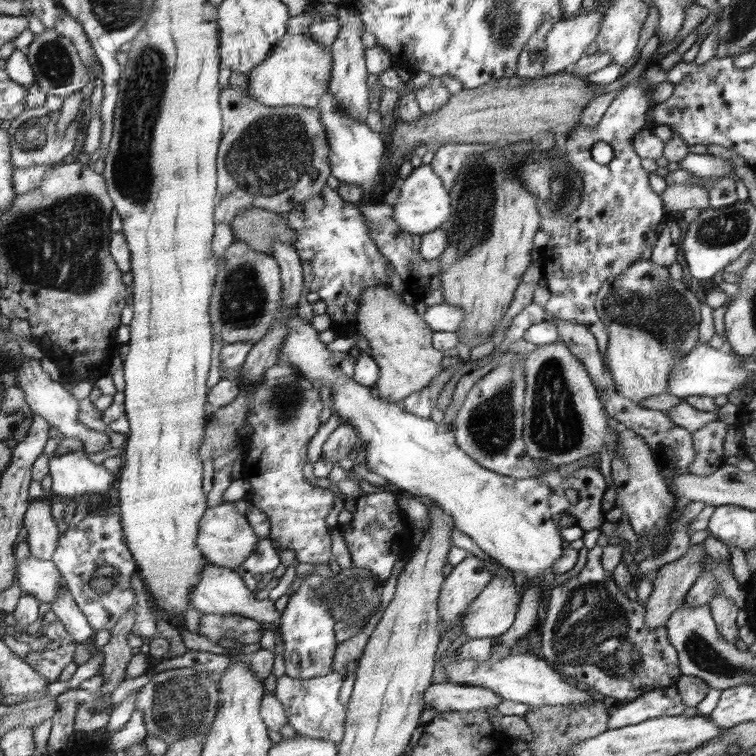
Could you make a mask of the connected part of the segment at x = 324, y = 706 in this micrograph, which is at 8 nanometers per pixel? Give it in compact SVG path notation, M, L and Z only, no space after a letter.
M336 671L326 676L306 680L283 675L277 678L274 696L282 702L288 716L288 724L298 734L334 741L338 746L344 734L347 713L345 705L340 704L339 701L339 692L343 682L344 677Z

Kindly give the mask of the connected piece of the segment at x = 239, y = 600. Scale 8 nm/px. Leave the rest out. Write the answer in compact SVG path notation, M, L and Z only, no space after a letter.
M206 561L199 576L201 578L195 583L195 586L191 586L189 589L190 604L196 610L210 614L238 614L251 618L260 624L265 622L270 624L281 620L280 615L282 615L282 612L277 610L274 600L270 598L257 599L255 592L252 592L252 590L245 586L244 580L242 580L235 570L215 566Z

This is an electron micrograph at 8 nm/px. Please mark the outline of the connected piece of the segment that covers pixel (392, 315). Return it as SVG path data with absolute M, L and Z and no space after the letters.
M390 284L366 287L358 305L357 330L372 349L371 356L380 366L380 378L375 384L380 399L401 401L426 388L442 370L445 352L433 346L433 329L426 324L408 297L396 295Z

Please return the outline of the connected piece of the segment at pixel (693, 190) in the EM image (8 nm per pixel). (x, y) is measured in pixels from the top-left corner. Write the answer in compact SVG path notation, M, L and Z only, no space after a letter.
M667 184L666 189L662 192L662 203L671 213L681 215L688 208L699 208L704 210L710 207L710 195L708 187L685 184Z

